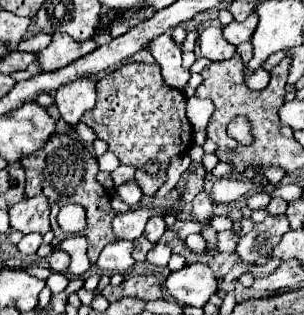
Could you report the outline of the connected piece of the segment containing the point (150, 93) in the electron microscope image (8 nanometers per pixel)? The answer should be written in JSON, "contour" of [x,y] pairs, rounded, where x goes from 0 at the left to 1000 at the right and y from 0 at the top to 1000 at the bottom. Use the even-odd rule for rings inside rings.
{"contour":[[[414,200],[395,219],[342,238],[316,263],[322,346],[283,352],[270,390],[309,410],[322,441],[342,441],[362,479],[395,505],[401,524],[447,530],[441,575],[461,587],[467,613],[500,625],[520,594],[546,575],[546,537],[572,498],[612,492],[632,448],[632,397],[612,371],[612,308],[592,283],[572,283],[533,257],[520,200]],[[487,321],[513,321],[500,340]],[[487,505],[520,505],[526,543],[513,562],[480,556],[467,537]]]}

